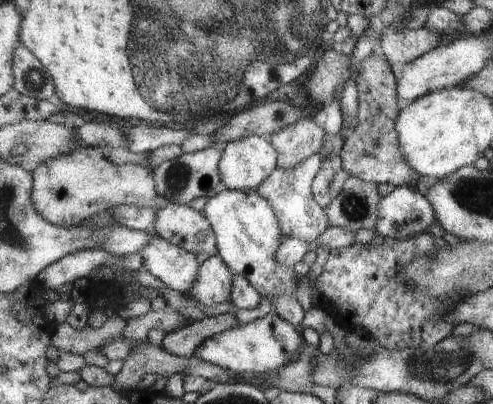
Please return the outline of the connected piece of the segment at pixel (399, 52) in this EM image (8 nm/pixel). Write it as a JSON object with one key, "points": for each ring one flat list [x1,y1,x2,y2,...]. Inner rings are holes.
{"points":[[426,26,405,32,386,28,381,38,381,48,390,65,408,64,436,48,440,42,442,34,431,33]]}

